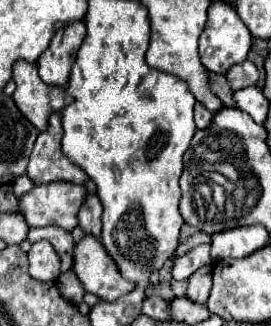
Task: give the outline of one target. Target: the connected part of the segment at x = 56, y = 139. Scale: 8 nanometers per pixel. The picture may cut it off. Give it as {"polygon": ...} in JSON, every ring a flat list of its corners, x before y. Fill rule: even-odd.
{"polygon":[[53,112,49,116,49,126,45,132,41,132,35,140,35,148,29,158,27,176,33,180,33,184,47,184,53,180,67,180,73,184,83,184,87,180,87,174,69,162,69,158,61,152,61,114]]}

